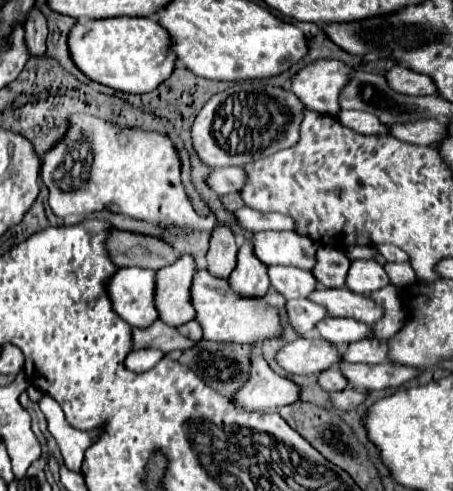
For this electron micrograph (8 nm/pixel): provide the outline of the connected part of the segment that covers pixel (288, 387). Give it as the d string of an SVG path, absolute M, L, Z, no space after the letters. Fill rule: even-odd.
M260 343L250 347L250 377L234 393L234 403L246 411L268 411L298 401L298 387L268 367L262 359Z

